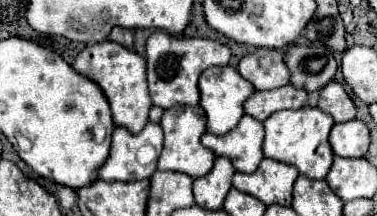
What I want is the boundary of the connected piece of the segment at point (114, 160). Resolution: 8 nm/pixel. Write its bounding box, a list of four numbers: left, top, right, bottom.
[100,123,162,181]

